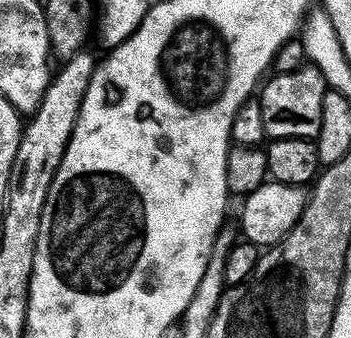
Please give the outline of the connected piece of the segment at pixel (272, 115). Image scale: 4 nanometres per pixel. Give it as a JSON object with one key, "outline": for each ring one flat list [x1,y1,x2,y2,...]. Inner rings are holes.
{"outline":[[303,66,291,72,279,72,271,75,261,85,260,99,258,100,260,114,264,114,264,130,267,137,271,141,317,137,326,91,328,91,326,79,322,77,320,70,313,66]]}

